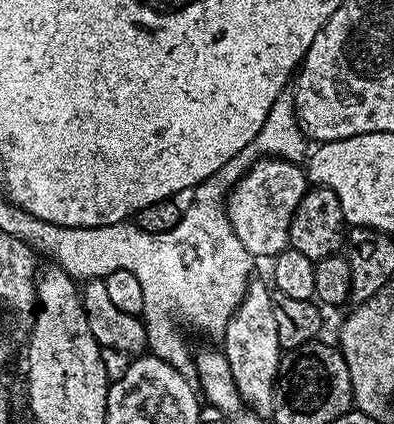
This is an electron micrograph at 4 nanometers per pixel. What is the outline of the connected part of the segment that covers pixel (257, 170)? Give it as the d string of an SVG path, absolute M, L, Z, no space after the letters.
M261 158L241 175L228 193L228 220L242 245L253 257L275 257L288 249L291 219L310 188L310 179L299 162L282 158Z

